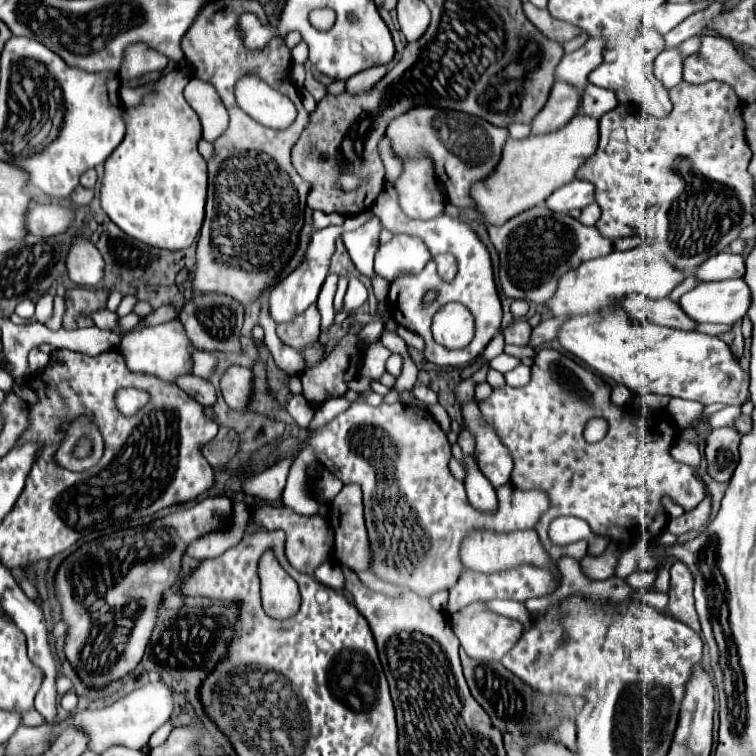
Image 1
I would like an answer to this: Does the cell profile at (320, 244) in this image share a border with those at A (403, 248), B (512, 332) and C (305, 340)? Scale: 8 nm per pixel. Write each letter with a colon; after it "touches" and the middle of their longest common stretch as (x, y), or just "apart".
A: apart
B: apart
C: touches (297, 316)

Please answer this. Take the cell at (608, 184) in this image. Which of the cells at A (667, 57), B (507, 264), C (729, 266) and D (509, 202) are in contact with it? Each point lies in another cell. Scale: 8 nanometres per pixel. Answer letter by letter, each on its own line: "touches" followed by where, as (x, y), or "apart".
A: touches (676, 85)
B: touches (601, 233)
C: touches (707, 259)
D: touches (593, 152)

